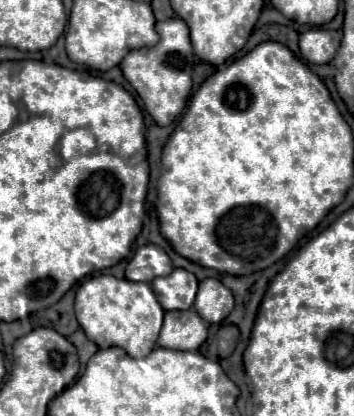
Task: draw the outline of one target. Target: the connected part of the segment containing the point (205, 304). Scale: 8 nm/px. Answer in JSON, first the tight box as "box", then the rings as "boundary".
{"box":[194,277,234,323],"boundary":[[[210,277],[200,281],[194,309],[208,323],[222,323],[228,317],[228,313],[234,309],[234,297],[230,289],[226,289],[218,279]]]}

